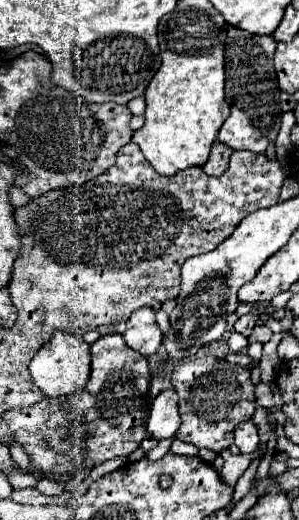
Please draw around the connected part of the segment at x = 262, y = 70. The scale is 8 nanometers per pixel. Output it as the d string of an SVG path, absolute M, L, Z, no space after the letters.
M229 28L229 40L225 46L225 92L231 104L231 114L219 130L219 142L227 144L233 150L265 152L269 142L275 142L283 110L279 106L279 88L277 74L273 68L273 54L277 42L273 36L257 36L237 28Z

